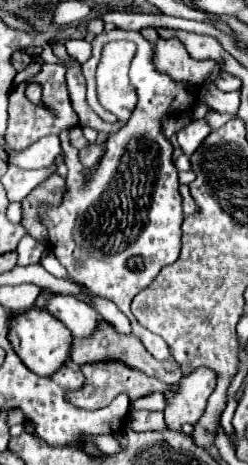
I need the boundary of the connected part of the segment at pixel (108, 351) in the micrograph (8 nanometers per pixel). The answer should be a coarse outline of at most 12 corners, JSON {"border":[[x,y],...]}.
{"border":[[111,324],[91,340],[75,340],[79,366],[121,362],[167,384],[181,380],[179,366],[155,360],[133,334]]}

